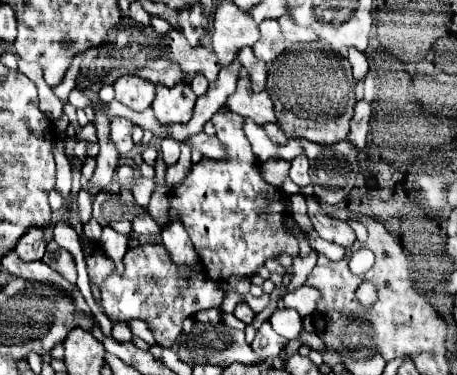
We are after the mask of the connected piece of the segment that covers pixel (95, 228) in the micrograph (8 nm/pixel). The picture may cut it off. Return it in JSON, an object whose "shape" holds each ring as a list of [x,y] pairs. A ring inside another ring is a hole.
{"shape":[[[91,219],[87,225],[83,225],[83,233],[85,233],[85,237],[89,239],[89,241],[93,241],[93,243],[97,243],[99,239],[101,239],[101,225],[95,221],[95,219]]]}

